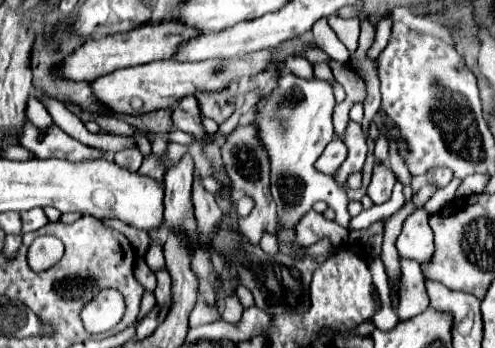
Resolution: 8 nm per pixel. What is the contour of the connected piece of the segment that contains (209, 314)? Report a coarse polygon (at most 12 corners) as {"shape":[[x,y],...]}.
{"shape":[[198,299],[190,313],[190,327],[214,323],[220,311]]}

